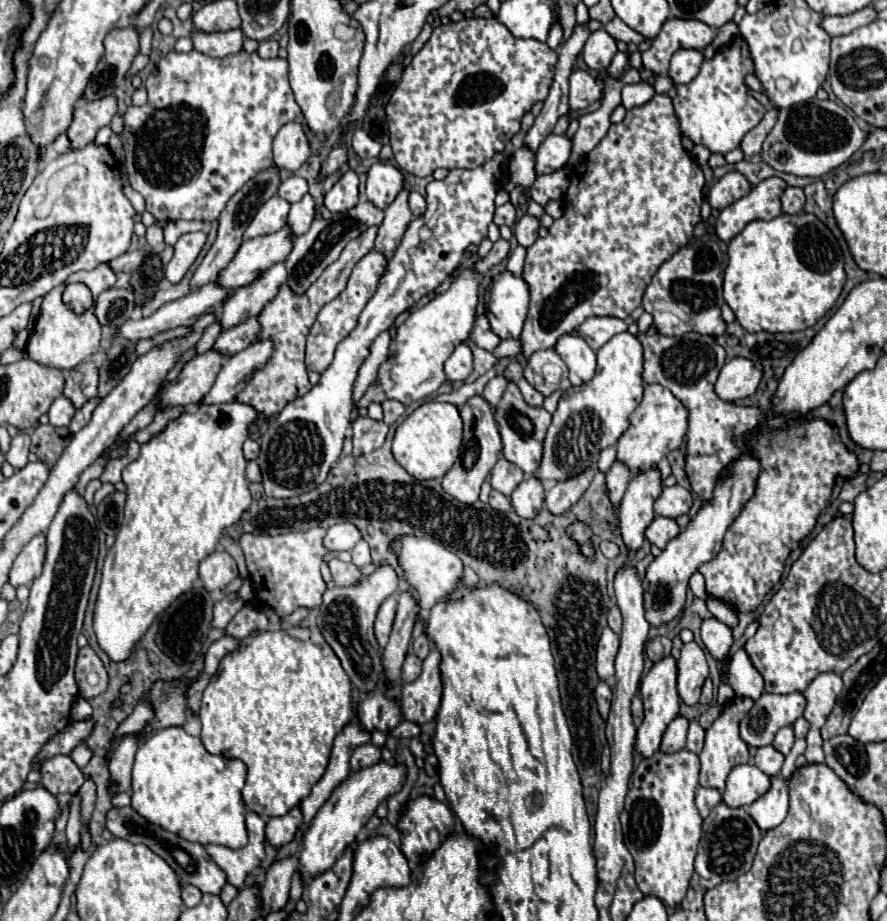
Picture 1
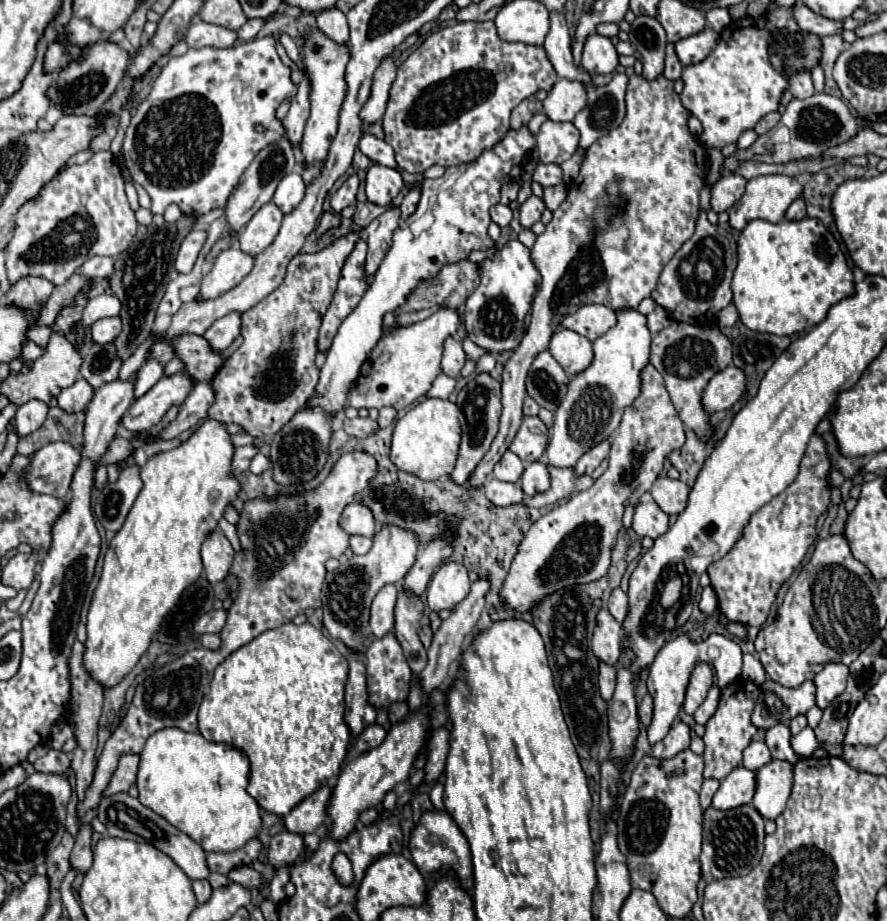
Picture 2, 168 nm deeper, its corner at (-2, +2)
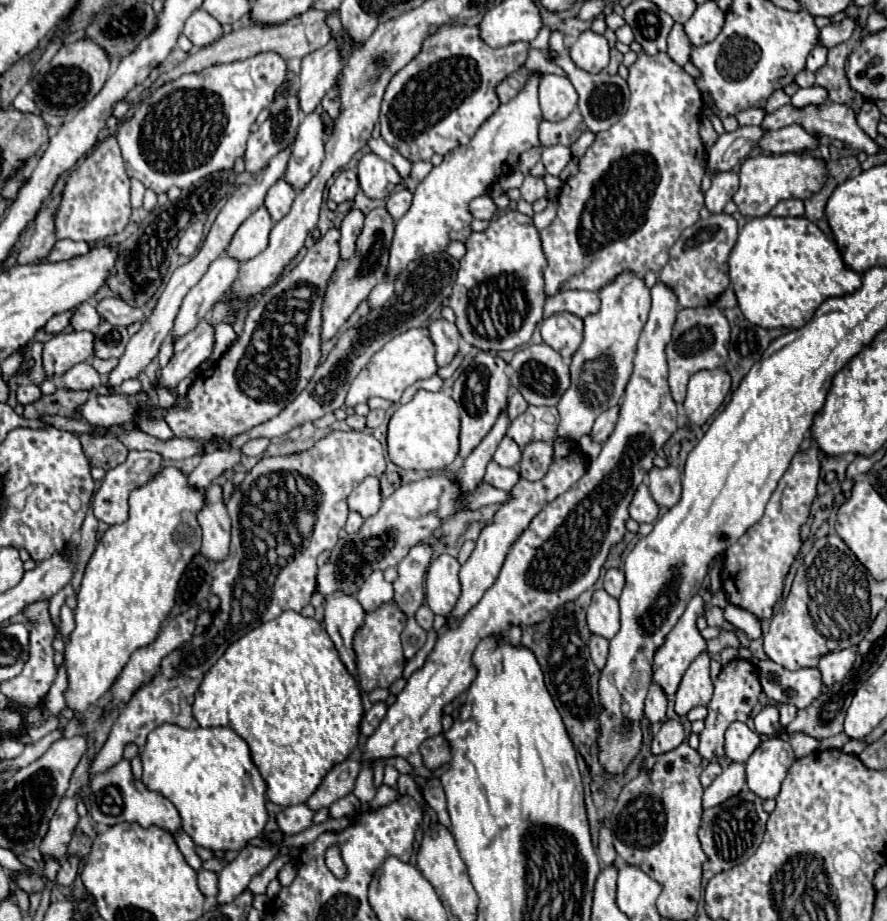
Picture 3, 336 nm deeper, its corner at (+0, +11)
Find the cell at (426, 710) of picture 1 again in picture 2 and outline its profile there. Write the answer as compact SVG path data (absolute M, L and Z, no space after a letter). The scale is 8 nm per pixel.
M480 578L478 582L474 582L472 588L470 588L468 598L464 598L464 600L452 610L450 618L446 618L446 620L440 624L438 632L434 634L432 646L428 648L428 664L426 664L426 668L418 674L418 686L422 688L422 692L424 692L426 698L428 698L434 690L438 690L438 688L448 680L448 674L450 674L452 664L458 662L458 658L460 658L462 644L466 642L466 638L470 636L470 632L476 628L476 624L478 624L478 620L480 620L480 614L482 614L482 610L484 610L484 606L486 606L486 600L484 600L484 598L486 598L488 590L490 590L490 582L488 582L488 580L482 580L482 578Z

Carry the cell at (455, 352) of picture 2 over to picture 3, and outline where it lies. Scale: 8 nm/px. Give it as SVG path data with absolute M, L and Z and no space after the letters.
M434 319L426 325L428 335L432 337L432 343L436 347L436 365L444 367L448 365L454 355L458 353L458 341L460 341L460 333L456 329L454 323L446 321L446 319Z

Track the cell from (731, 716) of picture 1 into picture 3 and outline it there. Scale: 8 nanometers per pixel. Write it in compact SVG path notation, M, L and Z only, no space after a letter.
M732 659L722 671L720 675L714 679L714 697L708 703L708 717L706 717L706 727L700 733L700 747L698 753L706 759L720 759L724 757L724 731L728 729L728 725L732 721L746 721L748 715L752 713L754 705L758 703L758 695L760 695L762 687L758 681L758 671L756 665L746 661L746 659Z

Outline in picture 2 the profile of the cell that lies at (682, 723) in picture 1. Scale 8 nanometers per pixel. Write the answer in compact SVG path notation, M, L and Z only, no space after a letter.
M678 722L670 728L666 738L652 746L652 756L656 758L672 758L678 752L686 750L690 746L690 726L684 722Z

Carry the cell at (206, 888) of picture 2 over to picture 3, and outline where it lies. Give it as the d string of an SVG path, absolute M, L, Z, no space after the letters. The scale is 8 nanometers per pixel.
M200 869L198 871L198 887L206 897L216 897L216 893L218 893L218 875L214 871Z

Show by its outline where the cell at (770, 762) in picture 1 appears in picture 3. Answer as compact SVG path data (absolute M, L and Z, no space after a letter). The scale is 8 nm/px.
M734 721L724 735L724 747L726 757L736 763L746 763L746 759L754 753L754 749L760 745L758 733L750 731L746 723Z

